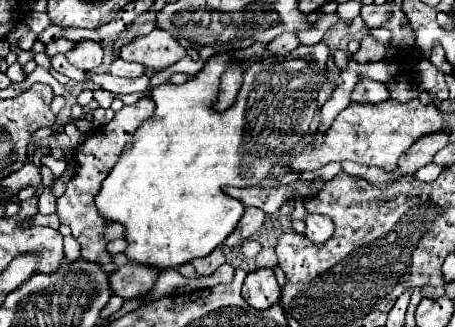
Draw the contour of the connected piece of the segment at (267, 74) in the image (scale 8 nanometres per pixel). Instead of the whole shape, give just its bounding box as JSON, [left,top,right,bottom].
[94,43,330,271]

